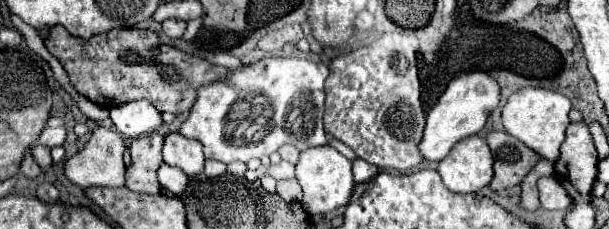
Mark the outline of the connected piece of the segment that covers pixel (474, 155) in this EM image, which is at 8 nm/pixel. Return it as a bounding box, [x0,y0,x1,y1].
[438,136,492,192]

